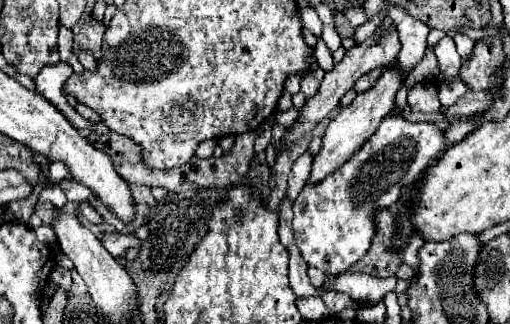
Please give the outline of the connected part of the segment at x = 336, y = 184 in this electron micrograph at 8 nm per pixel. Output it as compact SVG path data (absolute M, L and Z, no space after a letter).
M387 115L377 133L333 175L317 185L305 185L293 205L293 231L295 241L303 257L329 257L329 263L343 263L343 273L355 265L371 247L371 239L375 235L375 221L373 211L379 207L391 207L397 203L403 185L411 185L421 171L441 153L447 149L447 139L443 137L443 129L433 121L411 123L405 117Z

